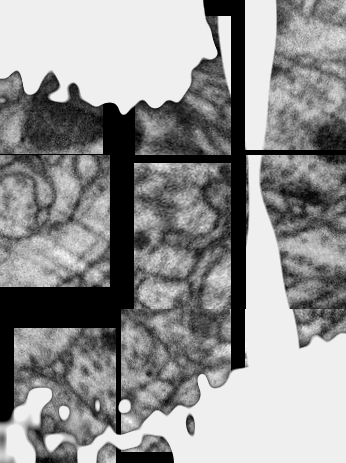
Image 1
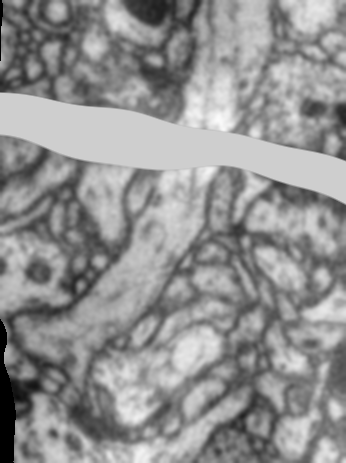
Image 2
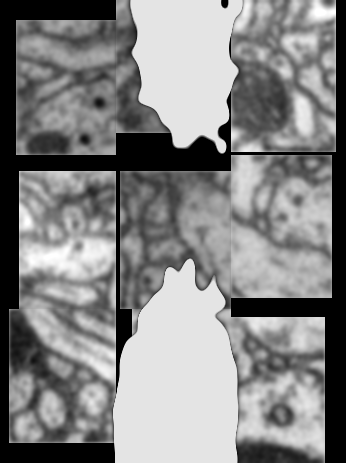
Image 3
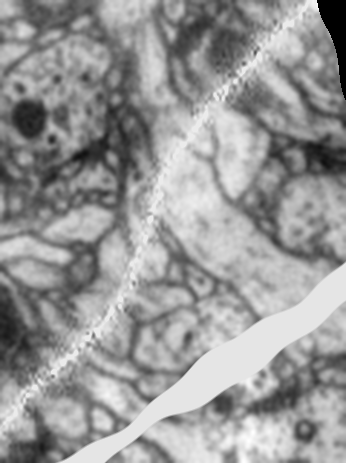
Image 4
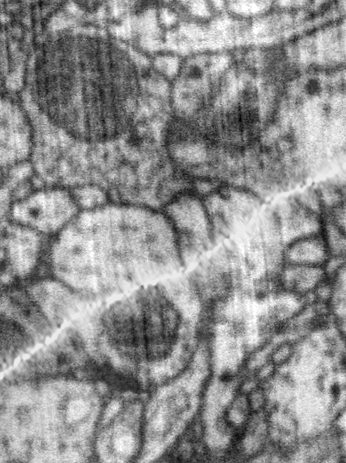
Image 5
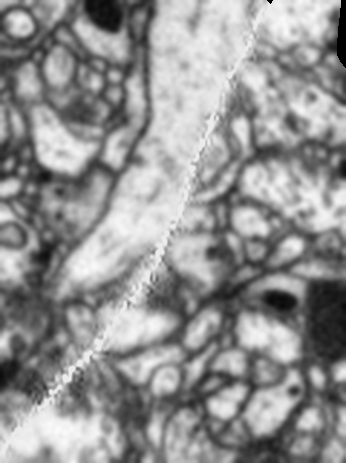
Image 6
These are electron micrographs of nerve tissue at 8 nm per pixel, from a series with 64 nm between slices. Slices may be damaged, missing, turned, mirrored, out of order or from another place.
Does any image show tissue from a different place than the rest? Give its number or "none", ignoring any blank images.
5

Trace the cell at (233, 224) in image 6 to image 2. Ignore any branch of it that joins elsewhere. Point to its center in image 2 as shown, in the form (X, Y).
(278, 267)

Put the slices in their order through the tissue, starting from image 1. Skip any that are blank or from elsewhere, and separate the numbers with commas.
1, 3, 4, 2, 6

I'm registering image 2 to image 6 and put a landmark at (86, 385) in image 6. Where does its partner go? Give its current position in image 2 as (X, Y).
(106, 443)

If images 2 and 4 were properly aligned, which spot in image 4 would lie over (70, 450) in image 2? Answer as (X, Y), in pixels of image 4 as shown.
(305, 438)

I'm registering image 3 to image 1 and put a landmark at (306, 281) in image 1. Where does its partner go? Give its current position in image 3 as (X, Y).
(87, 290)

